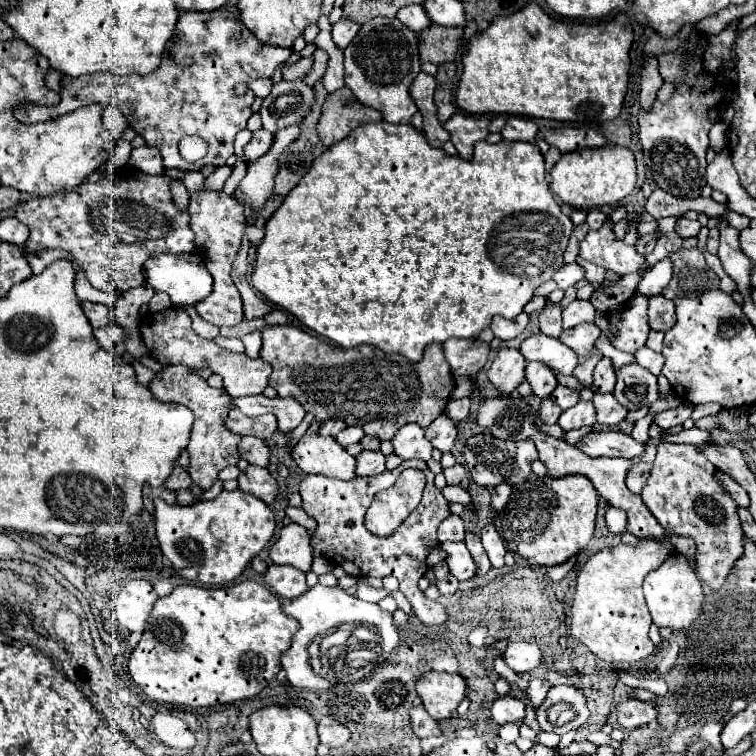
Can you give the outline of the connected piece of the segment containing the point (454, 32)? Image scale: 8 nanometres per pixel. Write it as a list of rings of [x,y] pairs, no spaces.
[[[431,25],[423,29],[417,39],[419,39],[419,57],[421,61],[427,63],[447,63],[453,61],[459,49],[459,39],[463,35],[461,27],[441,27],[441,25]]]

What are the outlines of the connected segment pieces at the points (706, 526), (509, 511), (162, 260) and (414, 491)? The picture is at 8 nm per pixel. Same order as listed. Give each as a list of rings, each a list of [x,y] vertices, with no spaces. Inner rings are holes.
[[[707,439],[701,445],[675,445],[661,441],[657,445],[657,459],[651,467],[651,475],[641,493],[645,505],[657,517],[665,531],[677,535],[689,535],[697,543],[697,577],[715,593],[721,591],[729,573],[733,573],[735,563],[743,555],[745,533],[739,521],[737,503],[725,491],[723,483],[717,479],[717,465],[703,455],[707,445],[717,441]]]
[[[583,475],[567,477],[533,477],[515,487],[507,509],[503,509],[501,531],[507,549],[519,557],[543,567],[561,565],[587,547],[595,529],[597,493]]]
[[[157,253],[145,261],[145,281],[155,291],[165,291],[171,297],[175,307],[187,307],[199,303],[207,297],[213,289],[213,277],[207,273],[203,265],[203,257],[199,253],[185,253],[185,255],[171,255],[171,253]]]
[[[405,469],[395,485],[375,495],[375,501],[365,515],[367,529],[375,535],[391,535],[419,505],[423,487],[425,475],[419,469]]]

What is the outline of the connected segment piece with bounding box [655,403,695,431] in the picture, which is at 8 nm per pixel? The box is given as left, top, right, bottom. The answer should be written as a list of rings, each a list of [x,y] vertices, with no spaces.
[[[681,403],[681,405],[675,407],[675,409],[667,409],[667,411],[659,413],[659,415],[655,417],[655,423],[657,423],[661,429],[669,431],[669,429],[673,429],[673,427],[683,425],[683,421],[691,417],[693,409],[695,409],[695,407],[693,407],[691,403]]]

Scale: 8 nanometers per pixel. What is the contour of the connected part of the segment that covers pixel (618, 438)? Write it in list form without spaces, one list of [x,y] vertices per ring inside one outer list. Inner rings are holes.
[[[593,431],[579,439],[577,447],[589,457],[623,457],[635,459],[645,453],[647,443],[635,441],[631,435],[621,431]]]

